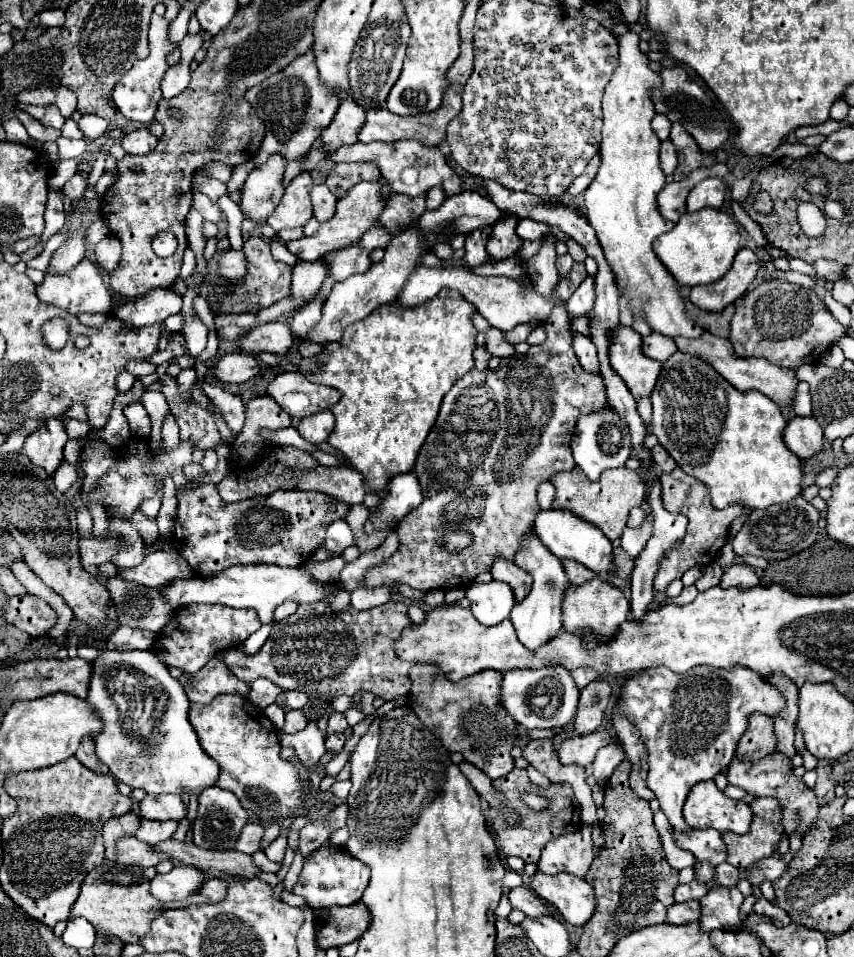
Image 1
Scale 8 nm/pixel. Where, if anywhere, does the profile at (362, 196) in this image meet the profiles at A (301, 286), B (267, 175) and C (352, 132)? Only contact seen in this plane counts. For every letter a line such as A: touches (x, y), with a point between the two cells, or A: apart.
A: touches (311, 261)
B: apart
C: apart

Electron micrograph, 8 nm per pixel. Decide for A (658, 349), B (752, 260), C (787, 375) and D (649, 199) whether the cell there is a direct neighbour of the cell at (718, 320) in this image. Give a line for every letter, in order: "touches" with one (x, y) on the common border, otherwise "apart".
A: apart
B: touches (707, 310)
C: touches (716, 335)
D: touches (691, 318)

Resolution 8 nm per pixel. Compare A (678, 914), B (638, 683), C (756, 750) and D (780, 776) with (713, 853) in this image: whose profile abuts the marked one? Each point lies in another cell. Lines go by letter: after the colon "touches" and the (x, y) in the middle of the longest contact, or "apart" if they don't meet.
A: apart
B: touches (683, 832)
C: apart
D: apart

